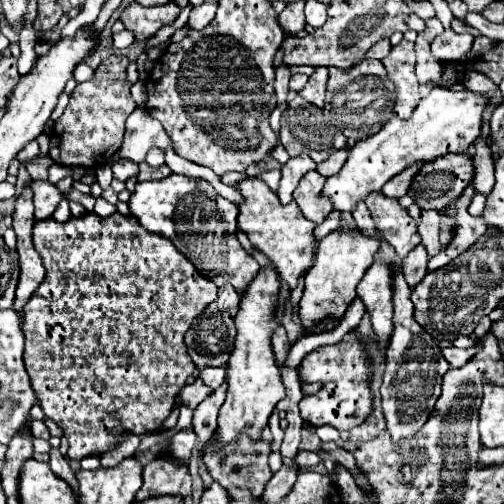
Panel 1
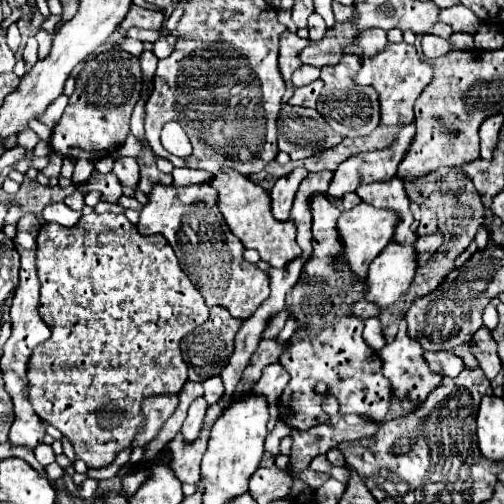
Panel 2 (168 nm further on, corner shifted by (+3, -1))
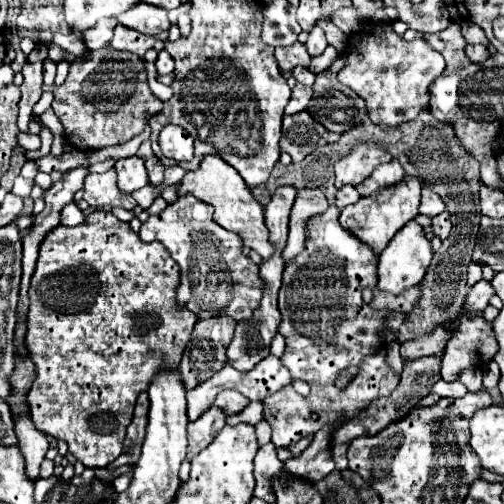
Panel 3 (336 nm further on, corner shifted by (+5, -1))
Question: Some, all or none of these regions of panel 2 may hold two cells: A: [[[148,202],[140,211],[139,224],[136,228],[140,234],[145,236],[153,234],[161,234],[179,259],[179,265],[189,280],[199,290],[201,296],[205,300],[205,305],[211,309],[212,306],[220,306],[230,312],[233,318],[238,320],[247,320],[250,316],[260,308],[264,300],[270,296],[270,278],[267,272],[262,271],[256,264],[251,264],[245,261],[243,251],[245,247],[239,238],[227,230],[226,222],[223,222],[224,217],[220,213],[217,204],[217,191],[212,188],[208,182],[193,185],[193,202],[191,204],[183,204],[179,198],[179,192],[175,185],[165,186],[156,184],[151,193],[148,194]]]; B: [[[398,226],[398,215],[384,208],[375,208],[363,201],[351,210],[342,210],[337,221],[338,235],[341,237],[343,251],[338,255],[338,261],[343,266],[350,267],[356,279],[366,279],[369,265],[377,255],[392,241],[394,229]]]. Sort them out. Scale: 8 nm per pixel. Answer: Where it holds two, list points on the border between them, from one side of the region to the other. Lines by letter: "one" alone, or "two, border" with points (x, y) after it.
A: one
B: one

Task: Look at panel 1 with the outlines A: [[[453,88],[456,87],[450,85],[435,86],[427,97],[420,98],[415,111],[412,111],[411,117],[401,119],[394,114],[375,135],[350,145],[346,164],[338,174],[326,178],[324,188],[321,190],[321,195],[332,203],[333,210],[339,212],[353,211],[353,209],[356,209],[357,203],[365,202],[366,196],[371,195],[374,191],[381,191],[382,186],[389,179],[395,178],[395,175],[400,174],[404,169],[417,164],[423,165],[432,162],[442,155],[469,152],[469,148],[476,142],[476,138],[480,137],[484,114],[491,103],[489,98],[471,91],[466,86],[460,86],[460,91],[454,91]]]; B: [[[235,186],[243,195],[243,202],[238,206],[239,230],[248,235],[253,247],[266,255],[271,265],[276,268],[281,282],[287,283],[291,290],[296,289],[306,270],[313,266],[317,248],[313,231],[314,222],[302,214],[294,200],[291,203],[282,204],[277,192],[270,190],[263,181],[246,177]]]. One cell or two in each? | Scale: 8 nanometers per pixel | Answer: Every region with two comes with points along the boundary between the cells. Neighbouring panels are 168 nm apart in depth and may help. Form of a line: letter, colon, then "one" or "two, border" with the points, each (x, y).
A: one
B: one

